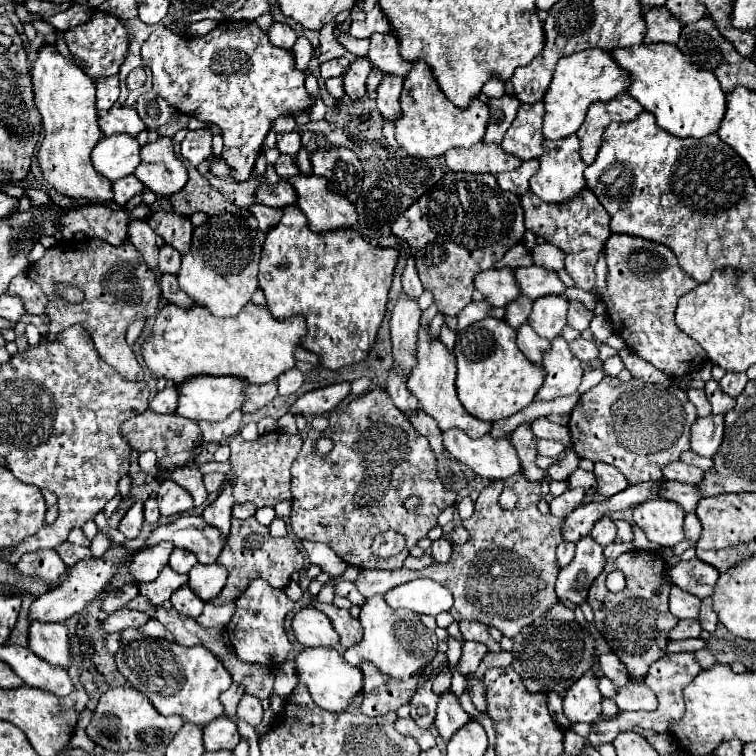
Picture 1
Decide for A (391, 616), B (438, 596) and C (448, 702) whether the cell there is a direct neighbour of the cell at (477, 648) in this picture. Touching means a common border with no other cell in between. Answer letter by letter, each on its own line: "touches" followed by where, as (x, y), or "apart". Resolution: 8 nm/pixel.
A: apart
B: apart
C: apart

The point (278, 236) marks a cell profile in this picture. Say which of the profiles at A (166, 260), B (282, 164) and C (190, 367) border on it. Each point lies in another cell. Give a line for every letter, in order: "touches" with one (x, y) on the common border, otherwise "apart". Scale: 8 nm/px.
A: apart
B: apart
C: touches (290, 318)

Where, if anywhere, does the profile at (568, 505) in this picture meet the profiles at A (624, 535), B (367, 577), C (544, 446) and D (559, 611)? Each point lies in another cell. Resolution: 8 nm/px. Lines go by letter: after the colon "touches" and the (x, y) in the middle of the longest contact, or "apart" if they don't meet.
A: apart
B: touches (557, 516)
C: apart
D: apart

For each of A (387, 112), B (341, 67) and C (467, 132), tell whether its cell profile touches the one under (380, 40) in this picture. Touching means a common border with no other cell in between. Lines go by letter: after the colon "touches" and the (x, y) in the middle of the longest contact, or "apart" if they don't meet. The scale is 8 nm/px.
A: touches (394, 75)
B: apart
C: touches (409, 71)

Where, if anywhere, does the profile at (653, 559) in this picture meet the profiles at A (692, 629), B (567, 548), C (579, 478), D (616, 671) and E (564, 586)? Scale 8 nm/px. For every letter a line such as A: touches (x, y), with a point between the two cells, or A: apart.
A: touches (671, 630)
B: apart
C: apart
D: touches (623, 664)
E: touches (595, 579)

